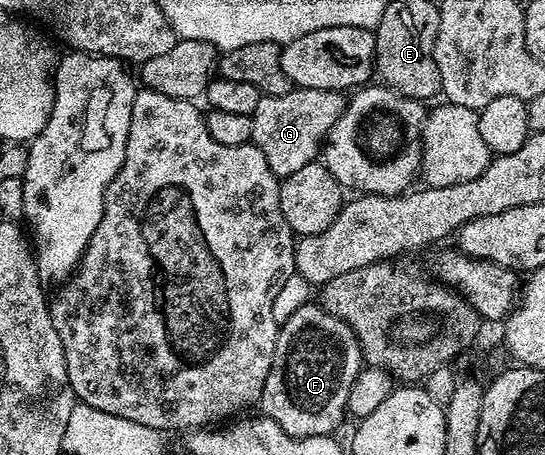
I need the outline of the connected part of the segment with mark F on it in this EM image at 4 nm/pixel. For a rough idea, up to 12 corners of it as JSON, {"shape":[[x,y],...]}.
{"shape":[[307,303],[281,322],[261,412],[293,437],[347,420],[352,326]]}

